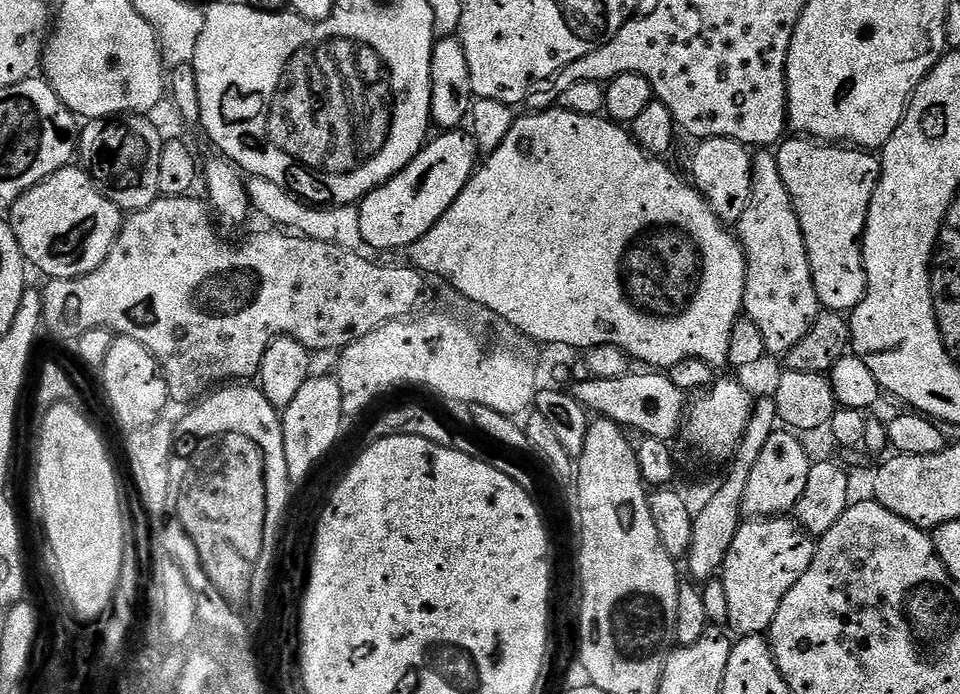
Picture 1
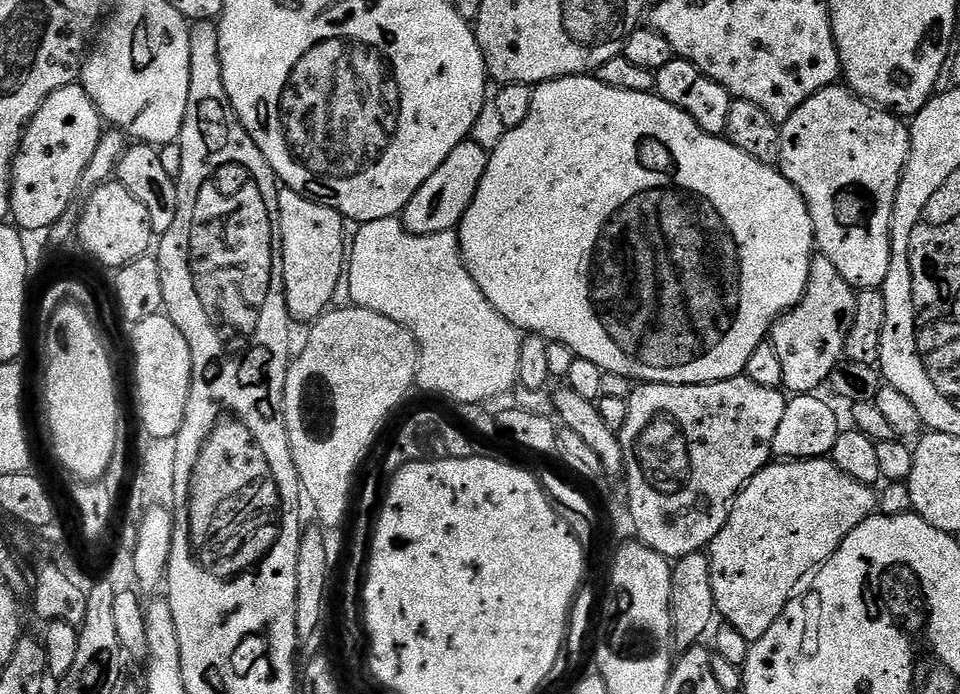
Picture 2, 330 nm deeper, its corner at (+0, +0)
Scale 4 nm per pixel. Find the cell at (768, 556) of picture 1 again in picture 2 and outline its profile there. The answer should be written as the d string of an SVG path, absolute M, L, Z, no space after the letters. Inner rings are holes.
M831 459L790 460L770 462L744 489L736 495L728 510L726 526L710 545L707 553L710 562L710 582L714 586L714 602L719 619L734 626L742 638L756 641L768 630L789 600L797 595L800 583L807 581L842 546L846 534L873 515L878 508L878 496L869 485L842 474Z

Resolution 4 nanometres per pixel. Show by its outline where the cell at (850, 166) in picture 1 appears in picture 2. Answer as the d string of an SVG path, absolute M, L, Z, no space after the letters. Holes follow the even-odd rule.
M847 86L818 90L780 125L782 154L779 169L802 194L810 210L819 255L834 262L838 274L860 292L883 289L892 261L892 215L896 191L904 176L912 133L901 117L857 96Z

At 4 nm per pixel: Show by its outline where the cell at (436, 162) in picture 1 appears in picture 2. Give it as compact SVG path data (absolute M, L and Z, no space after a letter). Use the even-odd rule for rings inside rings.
M471 138L454 146L450 158L446 158L446 162L442 162L442 166L438 166L438 170L434 170L426 182L422 182L418 194L414 194L414 198L410 198L404 207L404 227L419 236L453 231L466 214L470 202L474 202L474 194L478 194L482 174L486 174L488 153L488 150L476 145Z

